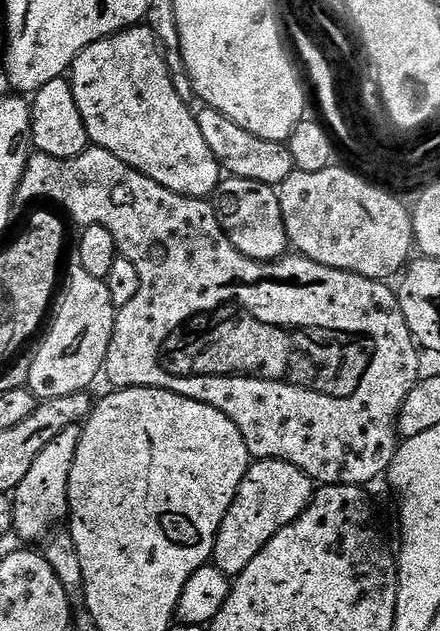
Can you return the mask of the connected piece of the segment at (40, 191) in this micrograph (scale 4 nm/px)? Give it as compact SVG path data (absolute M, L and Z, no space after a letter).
M99 148L83 150L77 158L51 158L50 156L46 156L39 152L33 153L28 159L26 172L22 176L19 188L16 190L16 201L17 203L23 204L23 202L36 202L39 198L49 198L50 201L57 202L57 204L61 206L59 209L63 211L69 219L72 217L73 220L77 222L77 227L101 226L102 228L106 228L106 232L110 232L110 236L114 236L117 255L126 260L130 260L130 264L134 264L134 268L138 272L138 280L140 281L138 296L134 296L134 300L130 300L130 304L119 307L116 312L114 336L110 336L110 348L106 352L106 360L104 361L104 369L102 371L103 377L105 379L108 377L109 387L117 390L125 390L126 388L158 388L159 390L169 390L178 396L186 396L190 400L198 400L202 404L218 408L218 412L225 414L234 424L234 428L238 428L238 432L242 432L242 440L246 440L246 448L253 459L263 460L269 458L270 460L278 460L279 462L289 462L290 464L294 464L307 478L312 479L313 483L319 484L320 486L358 486L364 488L367 487L367 482L374 481L379 474L380 477L387 475L388 468L392 464L392 457L396 455L396 448L398 445L396 419L400 416L400 409L406 400L406 396L410 396L410 392L422 377L422 371L420 371L421 351L418 349L418 343L416 339L412 337L410 328L402 316L397 291L393 289L393 287L391 290L391 288L388 287L389 283L387 281L374 278L363 278L362 276L351 274L350 272L342 272L341 270L335 270L334 268L326 268L322 264L318 264L314 260L310 260L303 256L285 256L271 264L252 262L248 258L242 256L242 254L238 252L238 248L234 248L234 244L230 244L226 232L222 232L222 228L218 224L211 201L203 198L187 198L181 194L170 192L166 188L162 188L162 184L150 180L145 174L140 174L134 168L130 168L122 160L118 160L118 156L114 156L110 152L106 152Z

